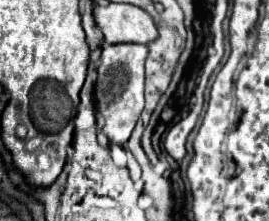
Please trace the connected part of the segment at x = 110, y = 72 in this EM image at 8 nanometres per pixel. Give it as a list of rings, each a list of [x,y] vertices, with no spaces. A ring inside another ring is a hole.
[[[117,43],[103,51],[101,57],[101,87],[97,89],[97,113],[103,119],[103,133],[115,145],[125,145],[141,111],[143,111],[143,79],[147,47],[137,43]]]

